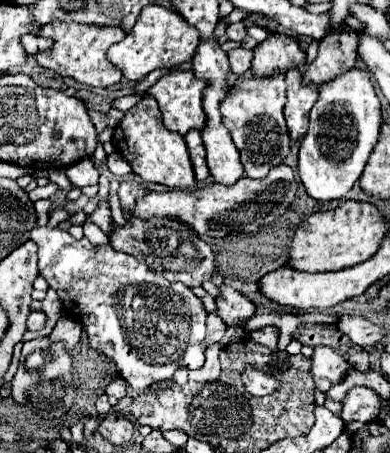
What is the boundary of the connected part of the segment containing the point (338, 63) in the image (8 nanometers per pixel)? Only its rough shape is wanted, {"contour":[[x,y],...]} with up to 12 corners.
{"contour":[[326,33],[304,81],[320,85],[352,69],[358,33]]}

